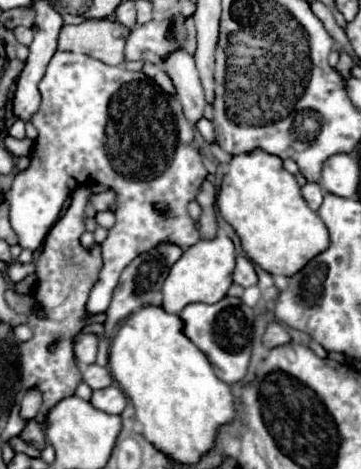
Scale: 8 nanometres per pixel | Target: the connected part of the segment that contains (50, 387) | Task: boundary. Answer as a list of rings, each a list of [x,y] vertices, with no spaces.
[[[79,185],[72,193],[72,201],[65,215],[55,223],[43,243],[43,251],[37,257],[37,287],[35,297],[43,303],[47,311],[47,319],[37,319],[29,315],[29,327],[33,329],[33,337],[19,345],[21,351],[21,373],[23,373],[23,387],[39,387],[43,391],[43,407],[37,421],[43,421],[47,411],[63,397],[73,395],[77,385],[81,383],[81,371],[77,367],[73,355],[73,337],[87,325],[87,323],[103,323],[105,315],[85,317],[85,303],[95,279],[103,267],[99,245],[85,249],[79,245],[79,237],[85,231],[85,208],[91,190],[88,185]]]

